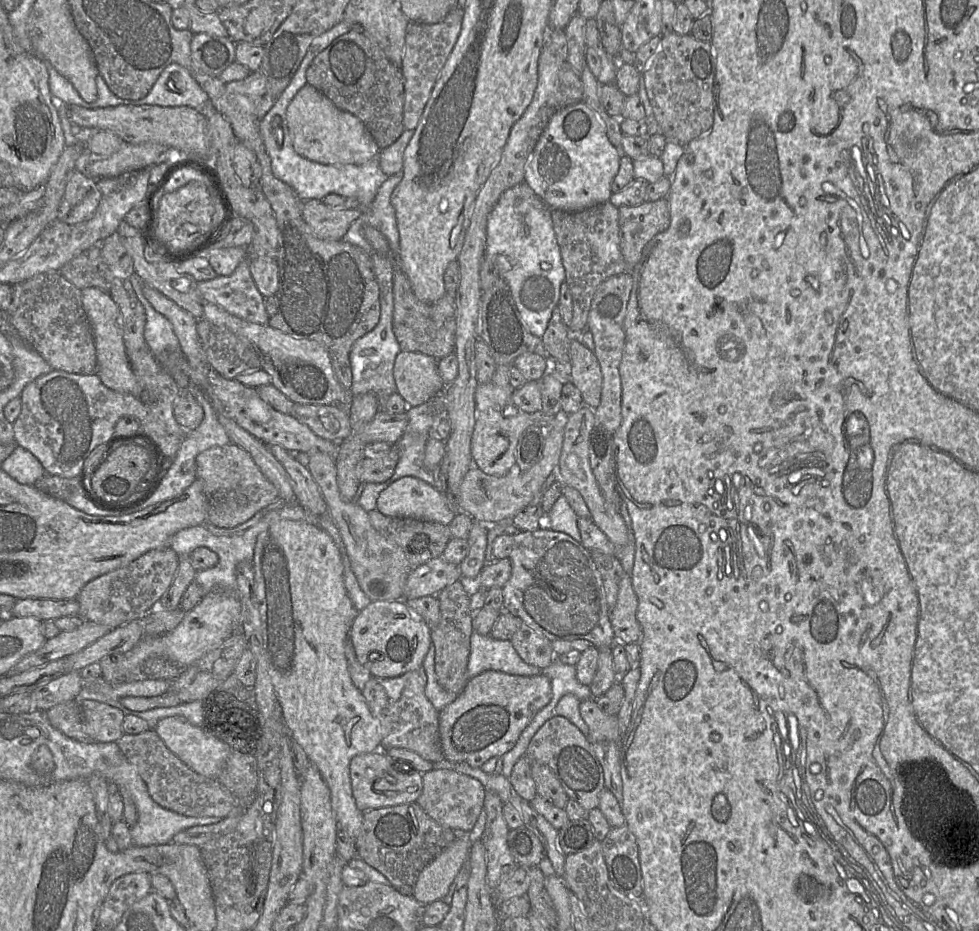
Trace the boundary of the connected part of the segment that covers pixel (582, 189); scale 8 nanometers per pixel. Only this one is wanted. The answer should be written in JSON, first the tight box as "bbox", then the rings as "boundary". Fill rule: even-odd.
{"bbox":[524,102,621,210],"boundary":[[[579,102],[550,118],[525,166],[524,182],[551,209],[583,210],[609,200],[621,156],[621,150],[610,143],[603,122]]]}

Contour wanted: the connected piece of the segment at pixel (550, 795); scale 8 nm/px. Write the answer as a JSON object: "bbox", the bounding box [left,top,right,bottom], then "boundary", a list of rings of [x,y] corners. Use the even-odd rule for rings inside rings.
{"bbox":[531,761,569,808],"boundary":[[[533,761],[531,772],[537,794],[558,808],[565,808],[569,797],[551,769],[542,762]]]}

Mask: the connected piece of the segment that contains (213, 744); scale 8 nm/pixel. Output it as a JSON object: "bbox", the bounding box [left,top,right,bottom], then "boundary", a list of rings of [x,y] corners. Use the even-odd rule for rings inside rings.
{"bbox":[154,716,235,779],"boundary":[[[179,716],[161,719],[154,731],[163,740],[169,750],[183,763],[196,773],[210,779],[217,779],[231,751],[235,751],[229,745],[205,731],[202,727],[194,726]]]}

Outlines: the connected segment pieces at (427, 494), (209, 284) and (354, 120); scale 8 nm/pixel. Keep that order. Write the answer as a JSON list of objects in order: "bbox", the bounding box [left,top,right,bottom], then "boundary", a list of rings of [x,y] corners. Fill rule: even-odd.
[{"bbox":[377,476,457,525],"boundary":[[[405,476],[390,484],[377,498],[380,513],[449,525],[457,514],[435,487],[416,477]]]},{"bbox":[197,258,270,325],"boundary":[[[250,258],[243,260],[229,276],[217,276],[212,280],[197,282],[202,297],[230,314],[245,321],[268,325],[270,316],[265,307],[265,297],[259,292],[250,272]]]},{"bbox":[286,83,381,165],"boundary":[[[308,83],[293,97],[287,108],[286,119],[294,150],[311,161],[328,165],[363,165],[378,157],[381,151],[358,117],[337,108],[331,100]]]}]

